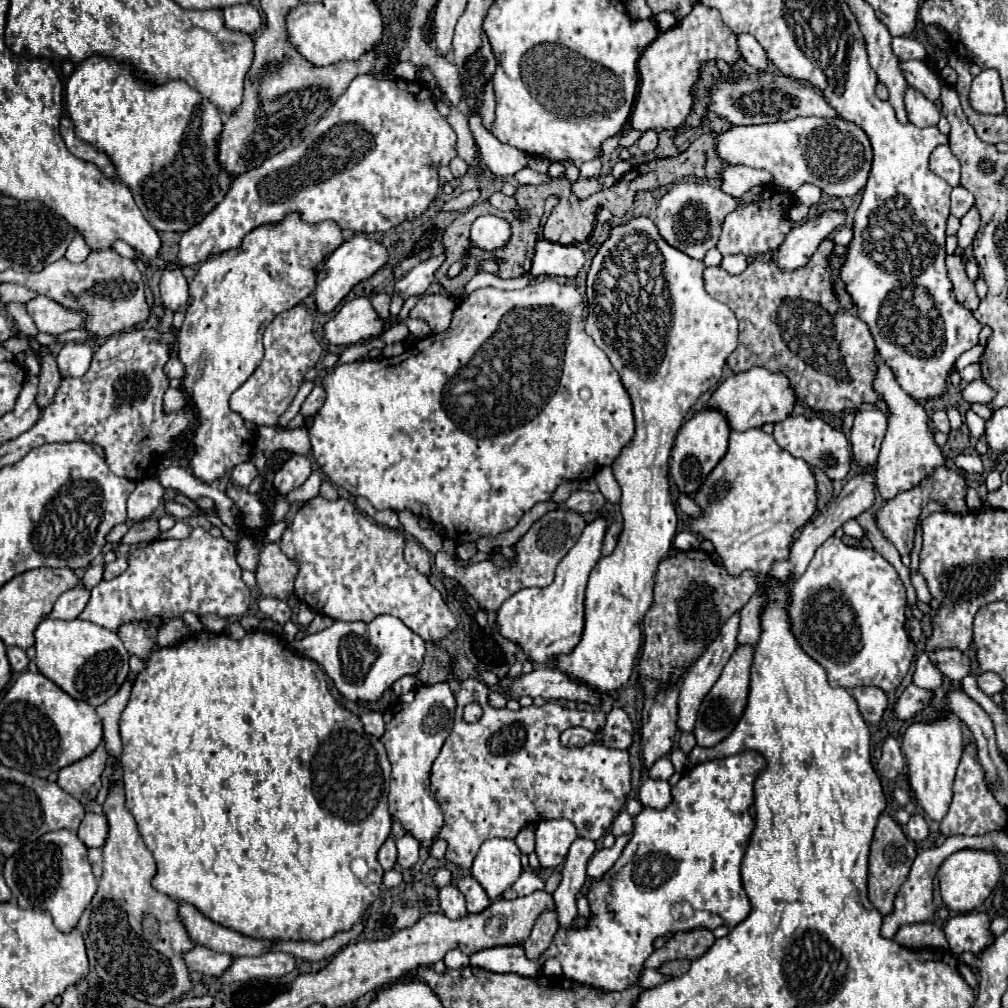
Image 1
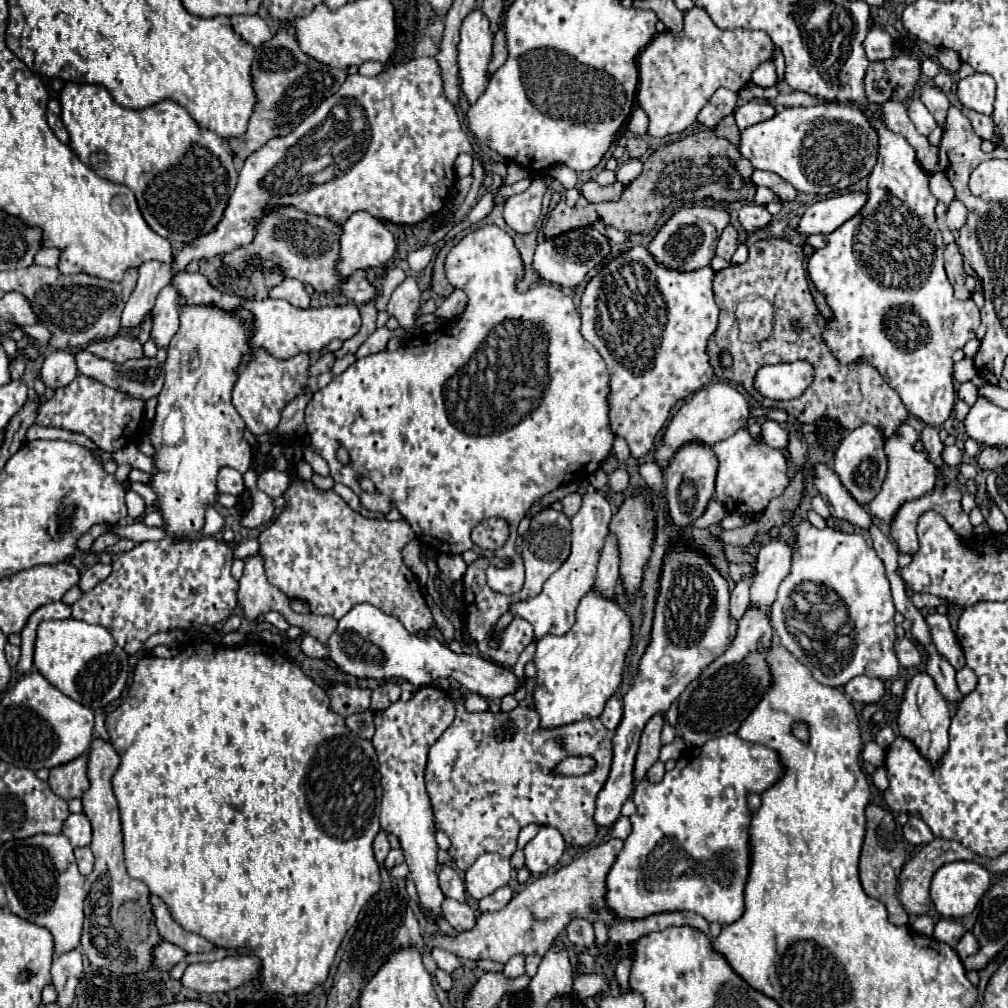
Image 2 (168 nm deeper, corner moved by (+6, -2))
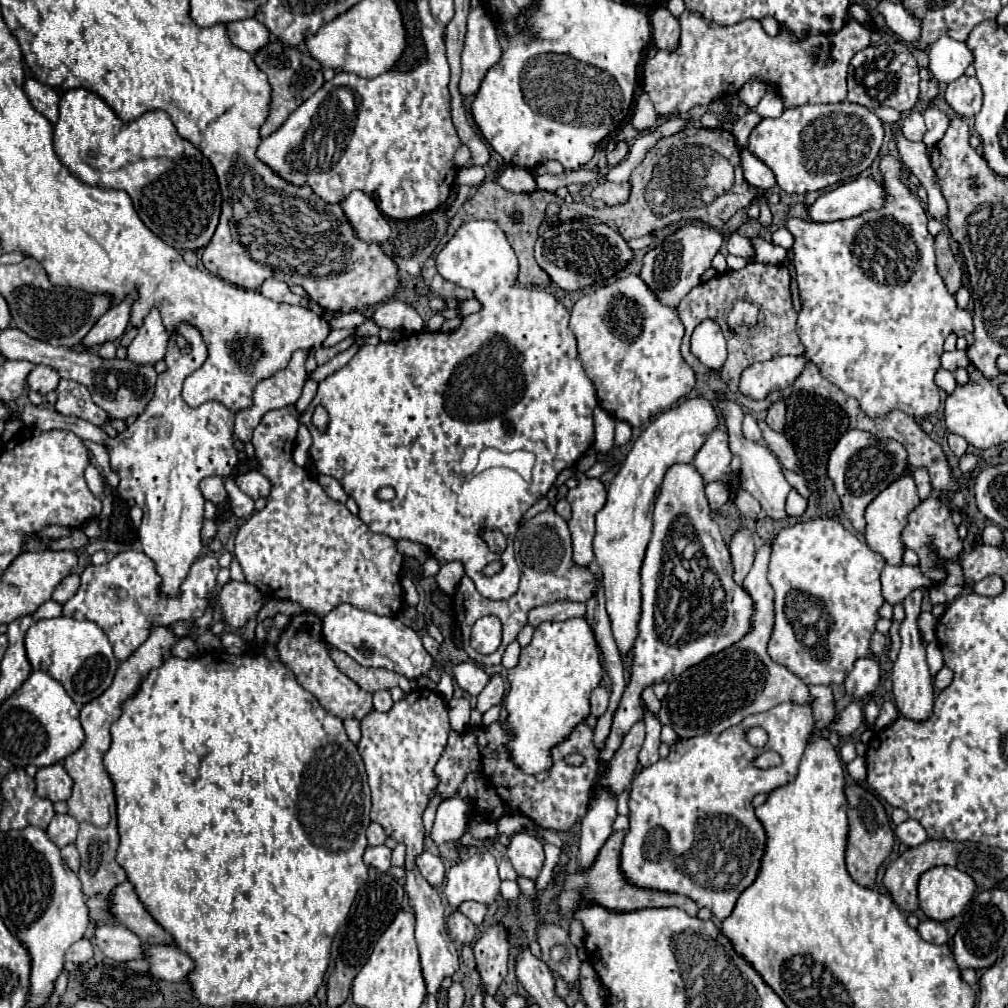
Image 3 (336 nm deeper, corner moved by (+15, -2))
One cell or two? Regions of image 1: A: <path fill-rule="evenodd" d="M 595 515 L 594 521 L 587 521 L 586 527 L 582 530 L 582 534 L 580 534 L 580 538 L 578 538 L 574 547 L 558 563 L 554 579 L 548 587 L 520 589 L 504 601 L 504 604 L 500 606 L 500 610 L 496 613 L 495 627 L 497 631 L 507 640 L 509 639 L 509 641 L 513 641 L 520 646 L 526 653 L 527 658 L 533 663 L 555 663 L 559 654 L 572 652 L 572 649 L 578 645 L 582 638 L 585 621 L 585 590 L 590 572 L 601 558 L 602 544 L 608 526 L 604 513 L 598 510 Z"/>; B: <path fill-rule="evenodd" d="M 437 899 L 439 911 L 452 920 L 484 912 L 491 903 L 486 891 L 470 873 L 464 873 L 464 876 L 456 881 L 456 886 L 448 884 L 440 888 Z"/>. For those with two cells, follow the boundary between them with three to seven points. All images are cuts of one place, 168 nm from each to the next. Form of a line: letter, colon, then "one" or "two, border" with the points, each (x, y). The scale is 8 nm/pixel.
A: one
B: two, border (454, 886), (461, 892), (469, 913)

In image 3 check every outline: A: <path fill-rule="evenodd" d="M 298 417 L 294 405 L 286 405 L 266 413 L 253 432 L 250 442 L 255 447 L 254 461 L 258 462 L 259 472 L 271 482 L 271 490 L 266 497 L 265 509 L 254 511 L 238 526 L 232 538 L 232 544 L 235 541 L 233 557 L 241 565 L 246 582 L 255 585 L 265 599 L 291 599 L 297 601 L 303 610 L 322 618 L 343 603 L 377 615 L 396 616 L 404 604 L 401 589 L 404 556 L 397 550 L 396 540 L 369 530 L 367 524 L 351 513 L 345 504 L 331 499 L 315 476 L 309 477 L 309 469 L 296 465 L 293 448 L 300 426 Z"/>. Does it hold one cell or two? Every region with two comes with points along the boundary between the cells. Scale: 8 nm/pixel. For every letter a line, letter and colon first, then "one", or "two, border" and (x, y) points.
A: one

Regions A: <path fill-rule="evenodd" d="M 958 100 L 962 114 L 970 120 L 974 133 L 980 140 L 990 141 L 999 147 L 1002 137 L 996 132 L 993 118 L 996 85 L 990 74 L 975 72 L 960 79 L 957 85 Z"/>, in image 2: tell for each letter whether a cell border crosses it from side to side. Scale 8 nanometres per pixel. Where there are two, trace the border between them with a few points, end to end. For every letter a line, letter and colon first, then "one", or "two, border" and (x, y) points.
A: two, border (960, 106), (962, 105), (990, 116)

